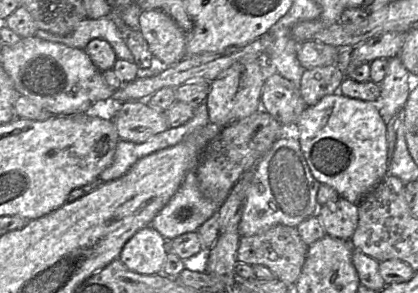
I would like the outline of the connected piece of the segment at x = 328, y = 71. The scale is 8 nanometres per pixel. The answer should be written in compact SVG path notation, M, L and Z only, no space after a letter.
M341 64L305 69L300 80L301 96L307 106L313 106L324 96L338 93L345 77Z

